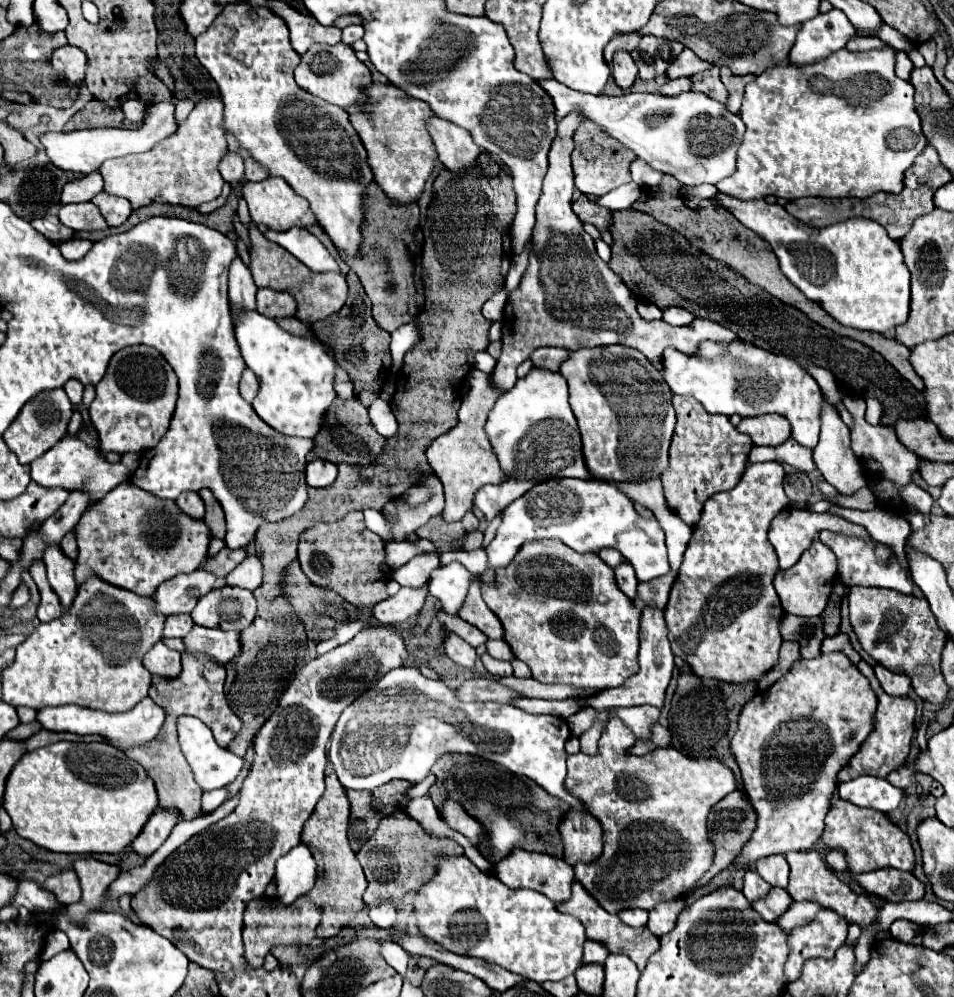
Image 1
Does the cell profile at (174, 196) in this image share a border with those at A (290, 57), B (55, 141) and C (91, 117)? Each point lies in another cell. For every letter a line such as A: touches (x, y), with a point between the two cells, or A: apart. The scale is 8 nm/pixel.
A: touches (222, 114)
B: touches (139, 152)
C: apart

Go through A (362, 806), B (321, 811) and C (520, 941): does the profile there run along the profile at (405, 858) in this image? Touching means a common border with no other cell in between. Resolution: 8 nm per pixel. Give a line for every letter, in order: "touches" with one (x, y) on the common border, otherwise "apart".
A: touches (377, 827)
B: touches (365, 878)
C: touches (436, 866)

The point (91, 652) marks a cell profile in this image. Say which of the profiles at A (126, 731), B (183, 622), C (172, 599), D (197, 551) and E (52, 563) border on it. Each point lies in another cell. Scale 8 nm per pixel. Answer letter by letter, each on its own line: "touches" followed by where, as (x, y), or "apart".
A: touches (93, 708)
B: touches (163, 626)
C: touches (154, 609)
D: touches (114, 584)
E: touches (73, 600)

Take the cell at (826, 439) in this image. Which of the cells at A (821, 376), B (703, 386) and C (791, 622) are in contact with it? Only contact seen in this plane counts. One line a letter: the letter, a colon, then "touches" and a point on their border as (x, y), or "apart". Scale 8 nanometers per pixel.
A: touches (829, 401)
B: touches (820, 423)
C: apart

